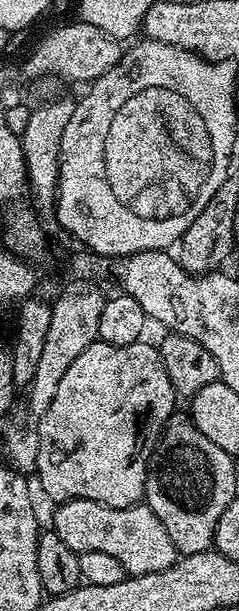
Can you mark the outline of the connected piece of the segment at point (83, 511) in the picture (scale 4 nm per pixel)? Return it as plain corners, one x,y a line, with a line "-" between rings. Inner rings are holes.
72,498
70,502
60,503
53,514
51,528
78,555
83,552
107,552
115,556
119,564
130,574
150,574
171,568
179,555
167,528
159,524
159,516
144,504
127,508
111,508
86,498

